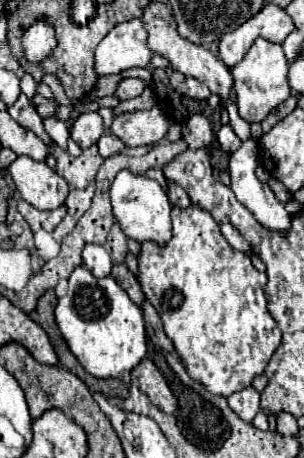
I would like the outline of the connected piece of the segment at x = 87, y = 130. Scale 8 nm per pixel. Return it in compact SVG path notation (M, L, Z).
M79 113L69 129L71 139L81 147L91 147L103 135L103 119L99 113Z

